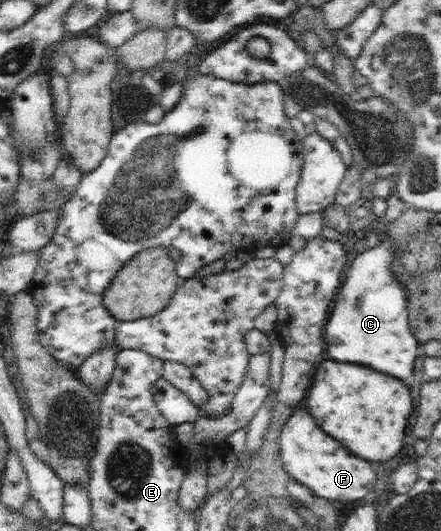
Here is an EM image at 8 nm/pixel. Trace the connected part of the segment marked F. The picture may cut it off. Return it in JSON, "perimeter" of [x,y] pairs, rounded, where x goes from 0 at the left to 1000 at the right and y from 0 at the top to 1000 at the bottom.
{"perimeter":[[[676,770],[667,774],[651,797],[642,802],[637,823],[633,827],[635,857],[649,881],[649,887],[658,891],[671,906],[680,906],[685,913],[694,913],[712,932],[721,936],[735,936],[735,942],[757,944],[807,944],[816,940],[821,944],[837,936],[825,936],[834,925],[848,921],[848,910],[853,910],[853,887],[844,883],[844,876],[821,864],[821,861],[807,861],[803,853],[794,853],[780,838],[771,838],[762,827],[753,827],[748,819],[739,819],[707,789],[707,782],[694,774],[694,770]]]}

